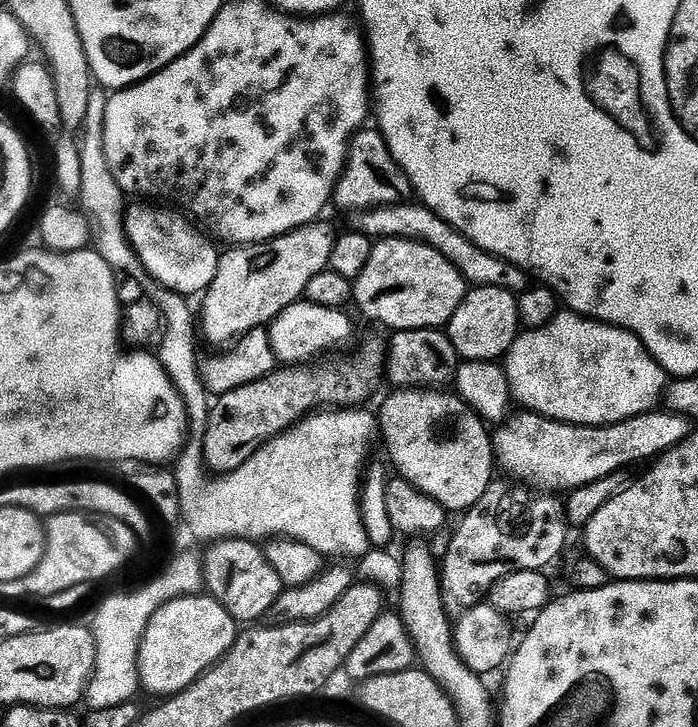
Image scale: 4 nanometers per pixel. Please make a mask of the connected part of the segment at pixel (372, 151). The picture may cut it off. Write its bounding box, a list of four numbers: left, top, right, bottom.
[334,126,414,214]

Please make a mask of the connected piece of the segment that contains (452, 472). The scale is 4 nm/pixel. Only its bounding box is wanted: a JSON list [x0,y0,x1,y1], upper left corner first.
[378,390,494,514]

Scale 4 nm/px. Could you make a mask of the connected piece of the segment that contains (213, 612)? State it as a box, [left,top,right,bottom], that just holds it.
[140,594,237,698]

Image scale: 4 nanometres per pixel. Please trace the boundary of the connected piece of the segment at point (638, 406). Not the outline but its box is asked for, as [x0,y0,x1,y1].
[502,310,670,428]

